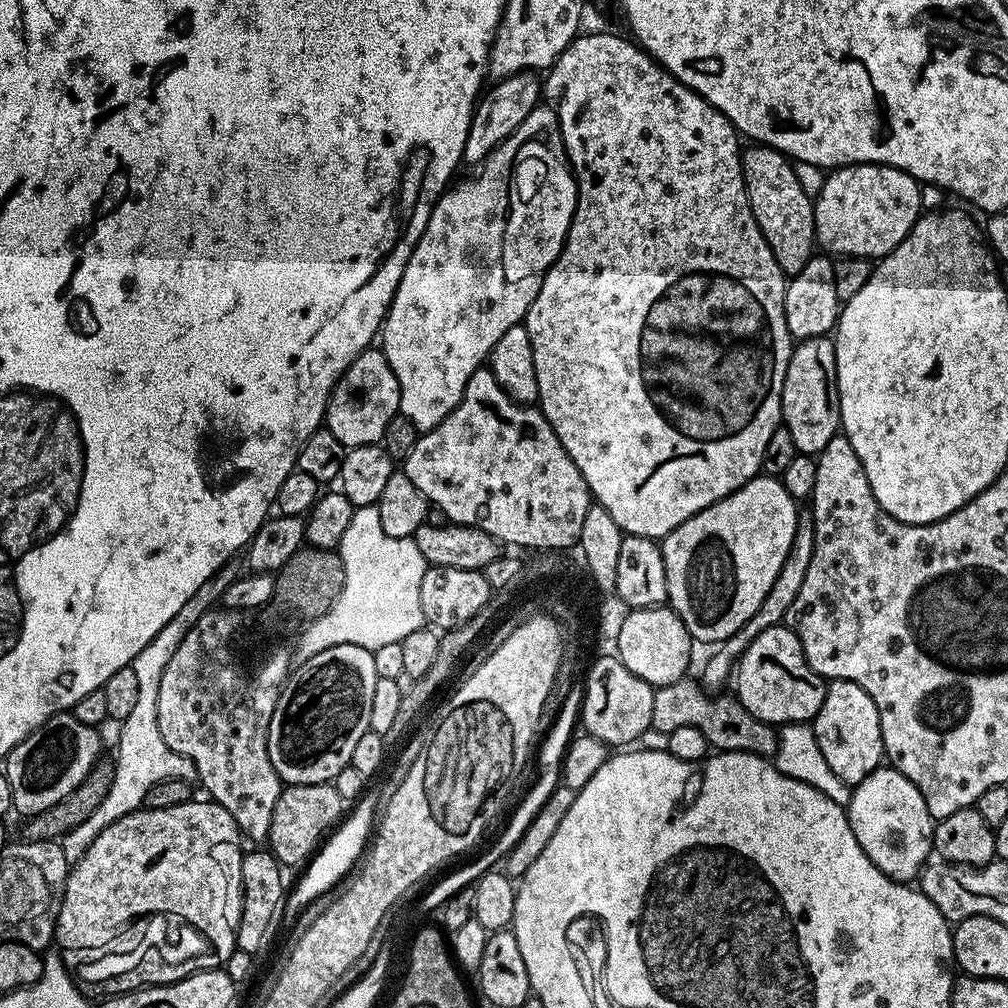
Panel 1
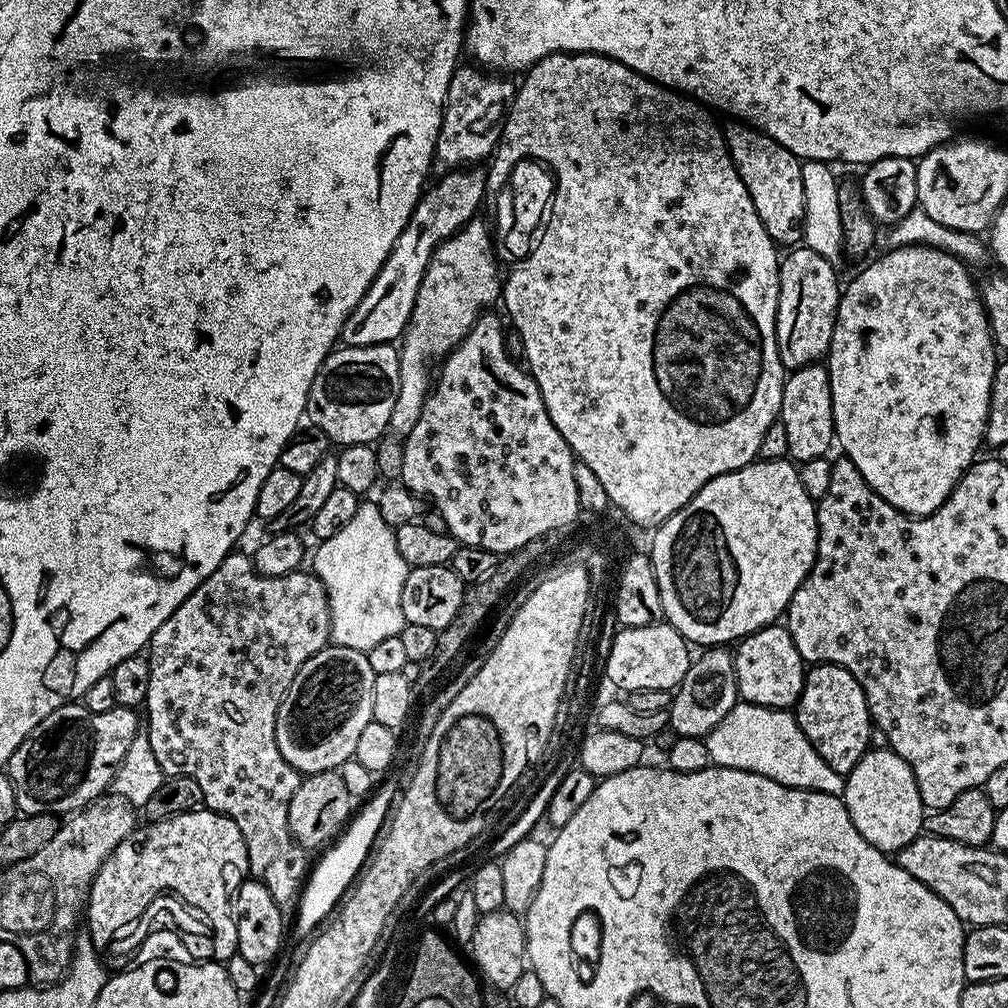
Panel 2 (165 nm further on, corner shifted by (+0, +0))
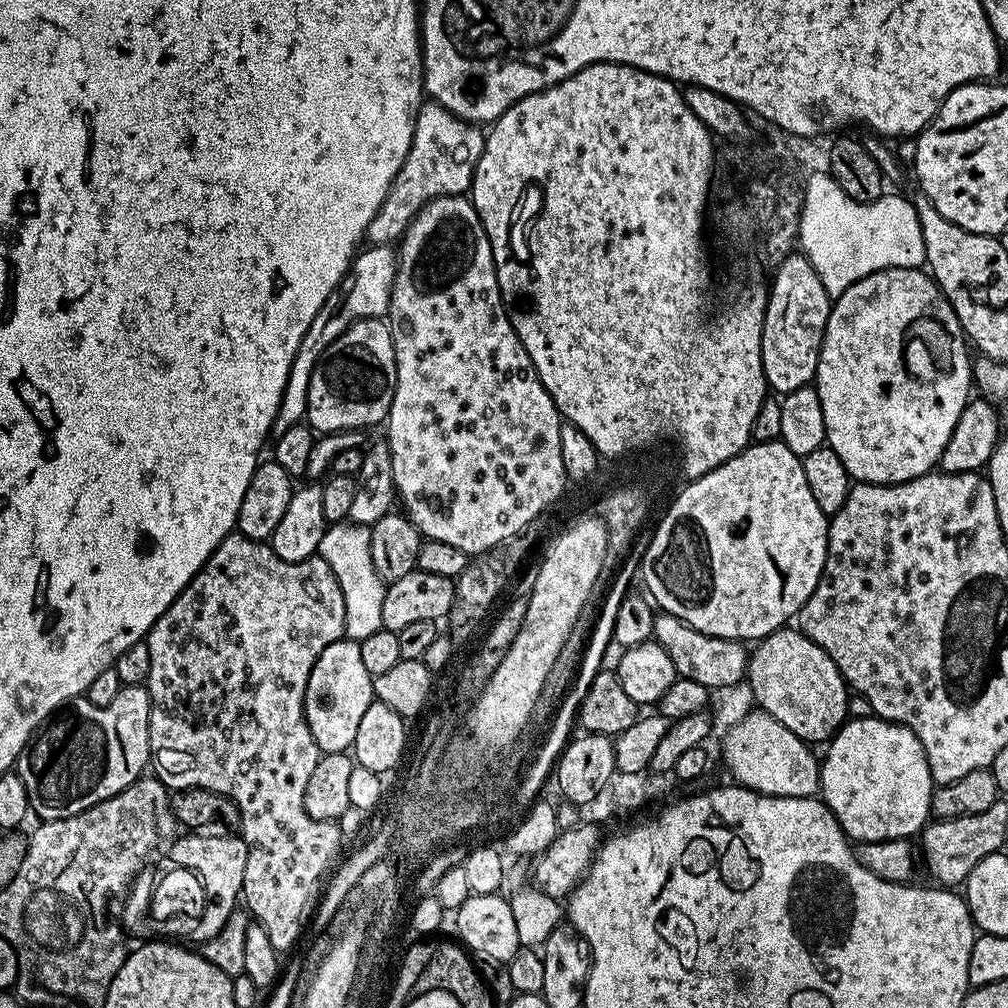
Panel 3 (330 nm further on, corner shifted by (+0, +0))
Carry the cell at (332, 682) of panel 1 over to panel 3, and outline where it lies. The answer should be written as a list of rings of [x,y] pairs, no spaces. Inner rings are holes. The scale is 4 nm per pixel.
[[[347,638],[334,642],[322,650],[322,654],[314,662],[314,670],[310,670],[310,678],[306,682],[304,695],[304,717],[310,726],[310,734],[320,748],[321,753],[348,752],[354,742],[354,734],[358,734],[358,725],[362,723],[362,714],[372,705],[373,676],[366,670],[362,662],[362,650],[359,643]]]

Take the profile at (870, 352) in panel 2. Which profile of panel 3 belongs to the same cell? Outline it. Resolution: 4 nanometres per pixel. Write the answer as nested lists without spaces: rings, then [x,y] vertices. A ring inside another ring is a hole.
[[[883,268],[874,274],[870,274],[866,278],[862,278],[858,282],[854,282],[854,286],[850,286],[850,290],[846,290],[840,296],[835,297],[832,313],[830,314],[828,325],[826,326],[824,345],[820,347],[820,361],[818,362],[814,387],[818,394],[818,398],[822,402],[822,418],[826,422],[826,434],[824,435],[824,439],[827,447],[832,448],[834,454],[838,454],[838,458],[842,458],[842,466],[846,466],[848,475],[852,477],[853,481],[866,484],[901,484],[907,480],[913,480],[919,476],[924,476],[939,465],[940,459],[942,458],[942,450],[946,450],[946,442],[950,442],[950,434],[954,434],[954,426],[958,426],[958,418],[962,418],[962,410],[968,405],[970,399],[970,393],[968,393],[968,391],[973,391],[974,388],[974,381],[972,379],[972,365],[974,360],[973,357],[968,357],[968,352],[970,353],[970,348],[966,343],[964,331],[958,322],[958,318],[954,314],[954,310],[950,306],[950,302],[942,294],[940,285],[932,279],[927,271],[921,270],[920,268]]]

